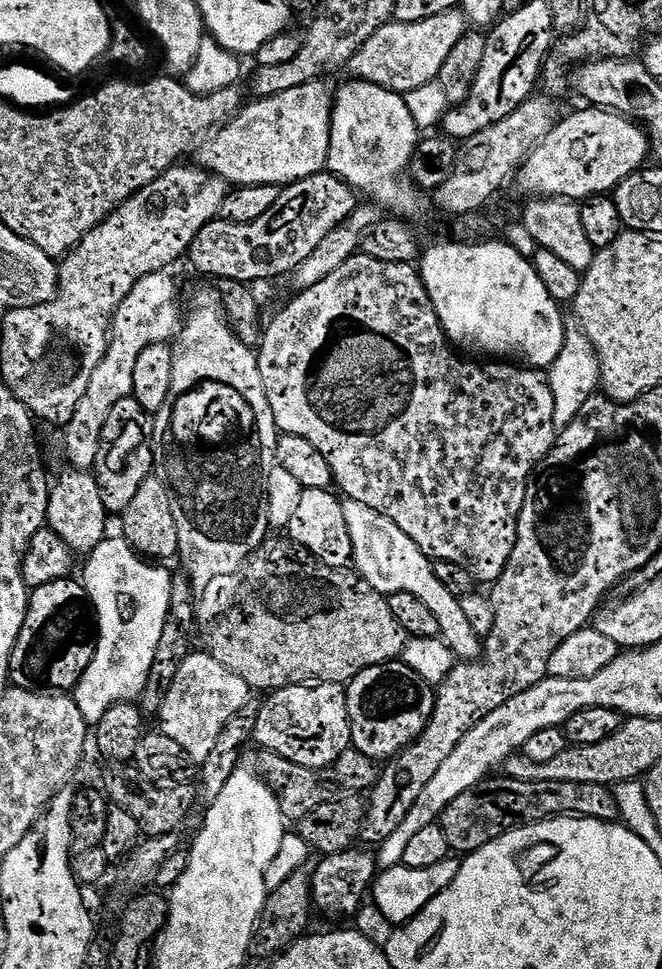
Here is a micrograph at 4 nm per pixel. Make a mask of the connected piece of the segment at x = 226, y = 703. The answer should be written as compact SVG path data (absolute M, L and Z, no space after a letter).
M190 652L183 660L175 674L173 682L164 692L163 704L158 713L158 719L161 720L159 731L177 742L178 746L188 754L193 765L201 766L208 758L208 754L214 751L214 745L220 735L225 730L226 724L246 706L252 698L252 689L242 678L238 678L230 670L226 670L220 662L216 660L215 655L204 652Z

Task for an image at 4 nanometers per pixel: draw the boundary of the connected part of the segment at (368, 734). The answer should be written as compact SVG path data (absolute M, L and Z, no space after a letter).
M408 662L370 666L350 681L346 691L348 721L352 731L351 747L377 762L387 761L417 740L432 713L433 689Z

